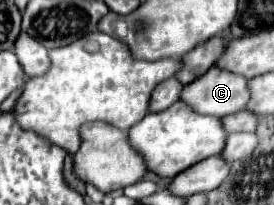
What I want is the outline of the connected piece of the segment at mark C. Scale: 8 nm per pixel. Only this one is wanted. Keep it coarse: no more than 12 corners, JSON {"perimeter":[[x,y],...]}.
{"perimeter":[[219,66],[183,102],[213,116],[247,108],[249,80]]}

